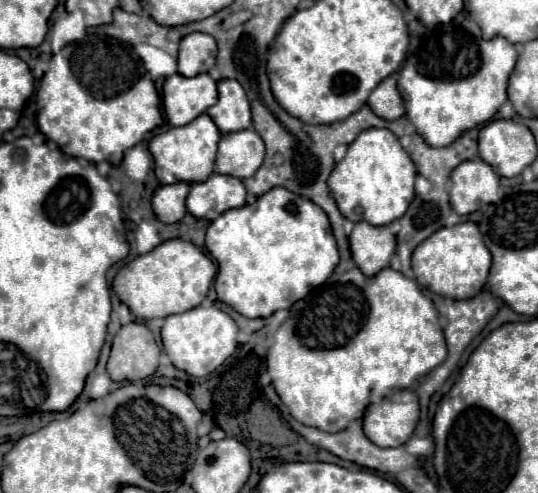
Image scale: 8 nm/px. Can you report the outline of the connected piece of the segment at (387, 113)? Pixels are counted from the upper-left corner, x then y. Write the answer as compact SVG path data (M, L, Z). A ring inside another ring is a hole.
M383 81L375 91L373 91L373 109L379 117L387 119L387 121L393 121L393 119L399 119L401 115L405 115L405 109L403 109L403 99L397 91L397 83L391 83L391 81ZM379 93L389 93L389 95L383 95L379 97Z

